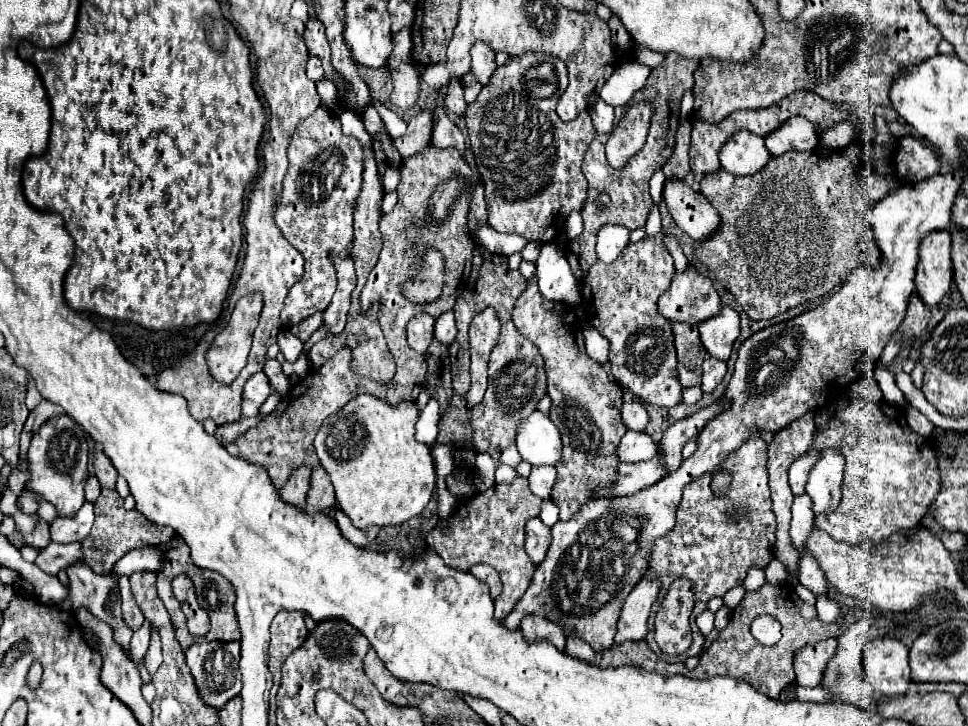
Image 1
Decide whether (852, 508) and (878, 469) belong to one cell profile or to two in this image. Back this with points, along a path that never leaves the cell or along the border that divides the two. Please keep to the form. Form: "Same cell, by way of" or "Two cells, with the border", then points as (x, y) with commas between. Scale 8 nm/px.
Same cell, by way of (866, 491)

